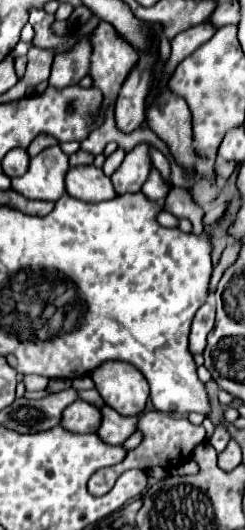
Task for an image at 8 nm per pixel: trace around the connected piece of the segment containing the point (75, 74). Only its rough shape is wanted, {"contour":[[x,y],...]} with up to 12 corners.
{"contour":[[89,39],[55,55],[49,85],[69,87],[89,73]]}

